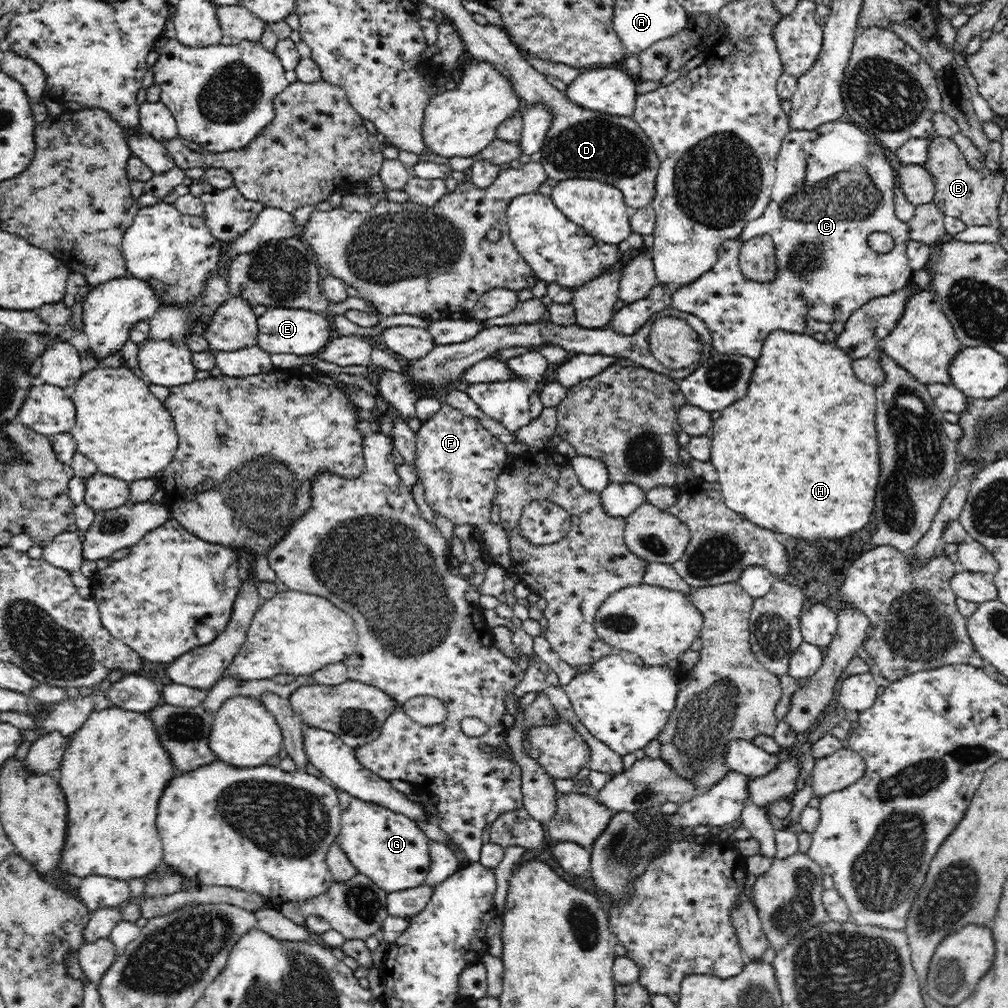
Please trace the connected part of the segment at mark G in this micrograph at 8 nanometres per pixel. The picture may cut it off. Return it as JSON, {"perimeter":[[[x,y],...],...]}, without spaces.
{"perimeter":[[[337,789],[337,796],[342,812],[341,827],[336,841],[347,855],[350,863],[356,867],[357,872],[366,875],[387,893],[424,885],[428,867],[431,863],[428,849],[428,841],[430,839],[416,825],[416,821],[406,815],[400,815],[385,806],[378,806],[373,802],[364,802],[341,789]]]}

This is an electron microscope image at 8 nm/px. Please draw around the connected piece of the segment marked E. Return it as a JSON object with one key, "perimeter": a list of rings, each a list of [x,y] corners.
{"perimeter":[[[272,308],[257,318],[257,345],[270,354],[316,355],[335,337],[332,319],[324,314],[296,308]]]}

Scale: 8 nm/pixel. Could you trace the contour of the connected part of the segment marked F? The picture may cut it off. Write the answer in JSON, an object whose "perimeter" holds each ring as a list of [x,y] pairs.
{"perimeter":[[[443,403],[441,409],[432,418],[423,421],[417,431],[414,465],[432,511],[451,520],[454,526],[469,524],[471,536],[481,545],[480,554],[486,562],[511,570],[507,533],[499,522],[490,522],[492,502],[497,492],[496,477],[506,468],[508,454],[506,445],[482,427],[478,419]]]}

